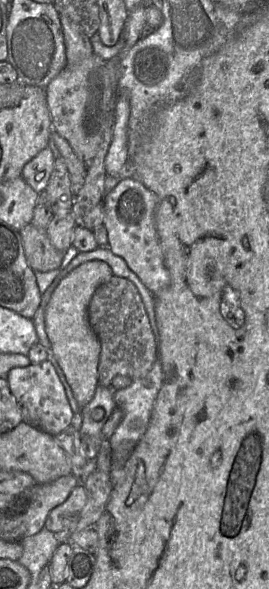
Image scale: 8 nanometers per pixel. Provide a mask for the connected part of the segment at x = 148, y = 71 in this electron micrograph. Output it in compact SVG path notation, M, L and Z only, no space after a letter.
M156 48L143 49L137 53L134 59L135 76L140 82L149 86L164 79L167 67L166 55Z

